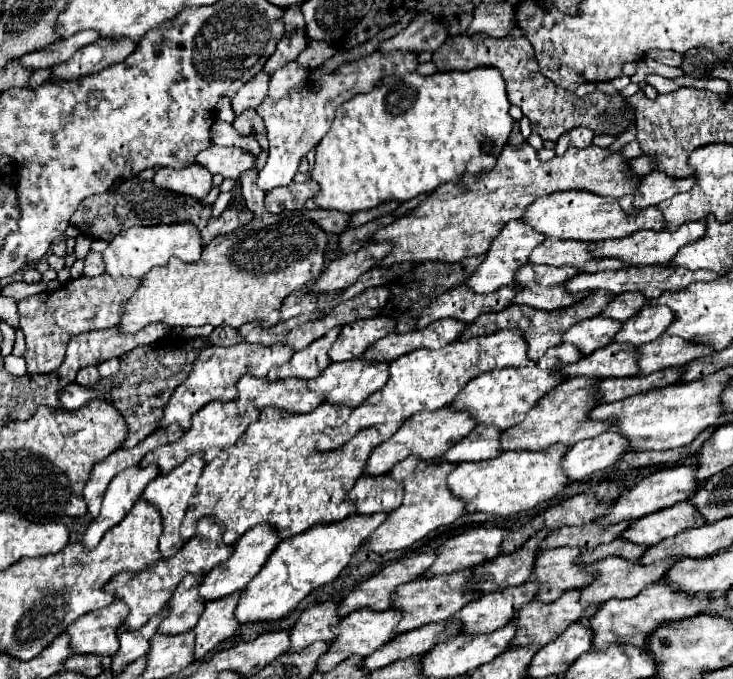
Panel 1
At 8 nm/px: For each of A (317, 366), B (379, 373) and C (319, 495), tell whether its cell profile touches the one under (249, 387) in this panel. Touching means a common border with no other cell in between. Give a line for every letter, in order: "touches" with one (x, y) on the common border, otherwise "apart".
A: touches (286, 379)
B: touches (313, 392)
C: touches (290, 411)

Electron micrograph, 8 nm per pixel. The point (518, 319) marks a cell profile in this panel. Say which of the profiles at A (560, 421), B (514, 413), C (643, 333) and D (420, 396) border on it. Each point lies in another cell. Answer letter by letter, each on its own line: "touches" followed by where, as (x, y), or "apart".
A: apart
B: touches (544, 353)
C: apart
D: touches (498, 331)

